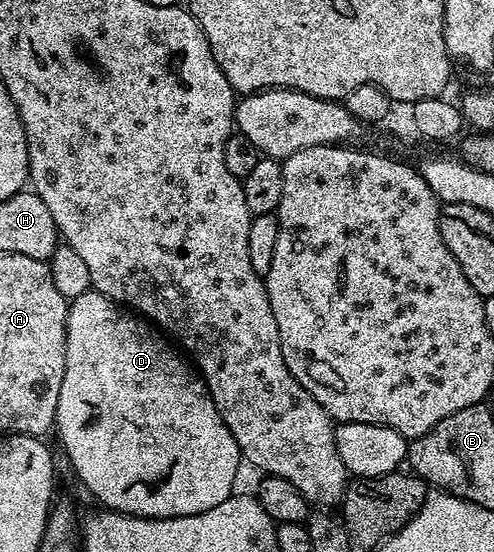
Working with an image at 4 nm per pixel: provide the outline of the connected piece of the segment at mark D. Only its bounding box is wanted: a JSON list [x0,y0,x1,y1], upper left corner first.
[55,288,243,518]

